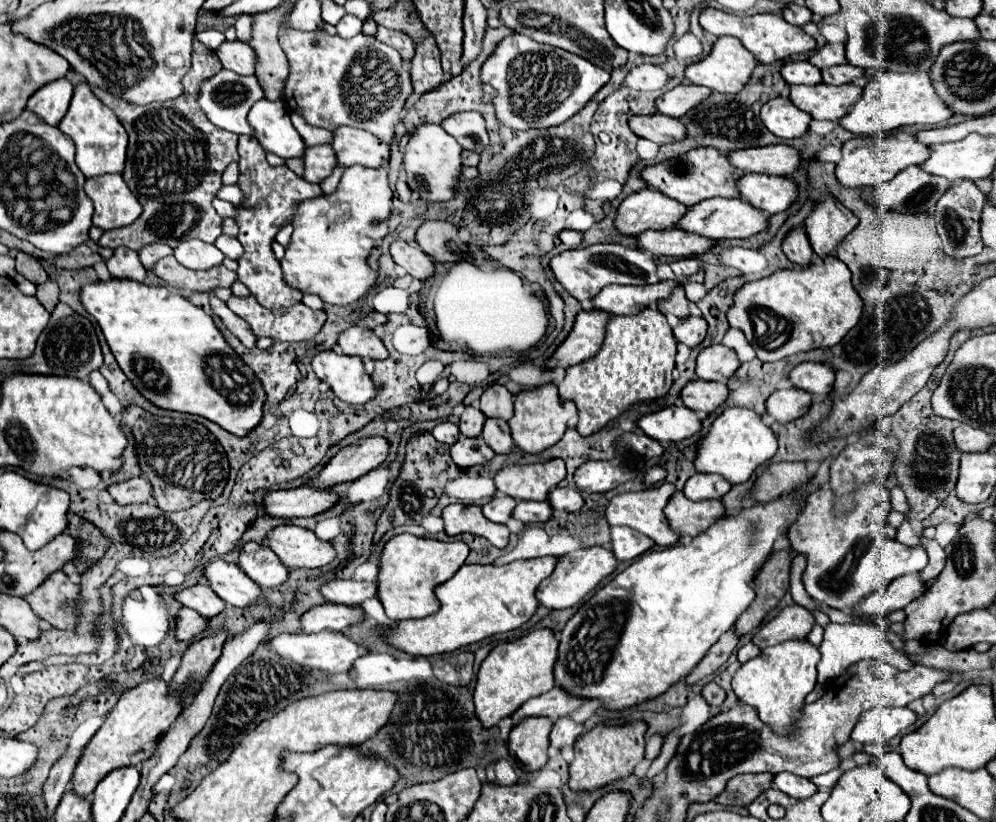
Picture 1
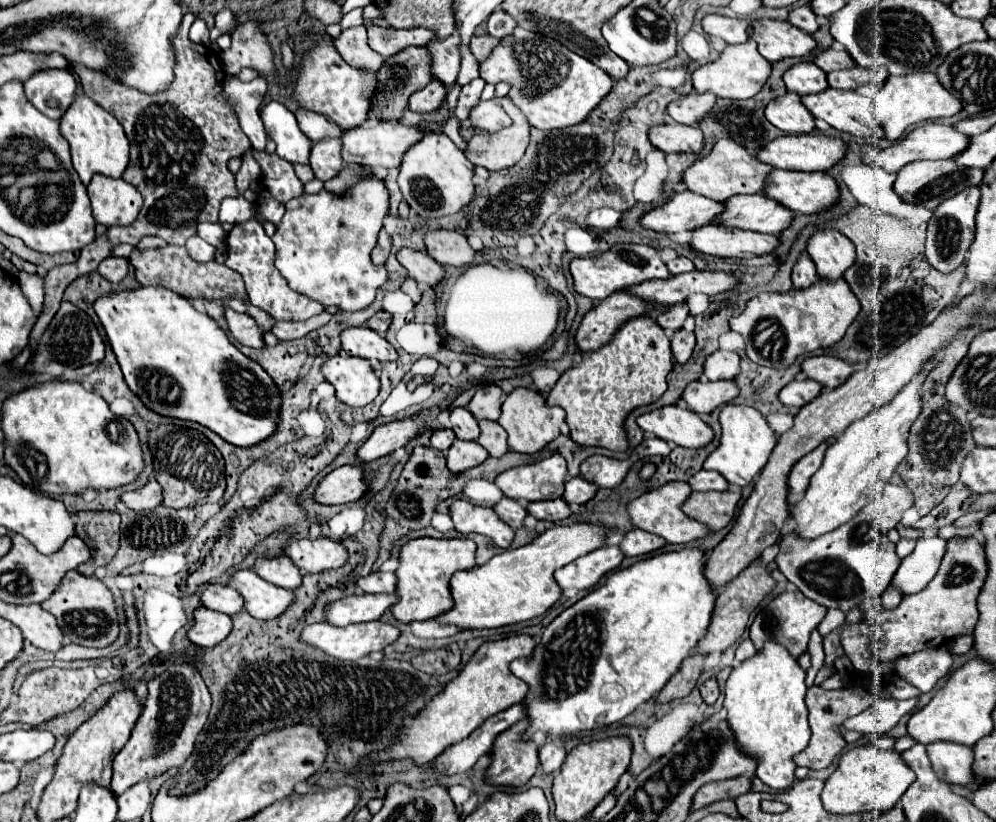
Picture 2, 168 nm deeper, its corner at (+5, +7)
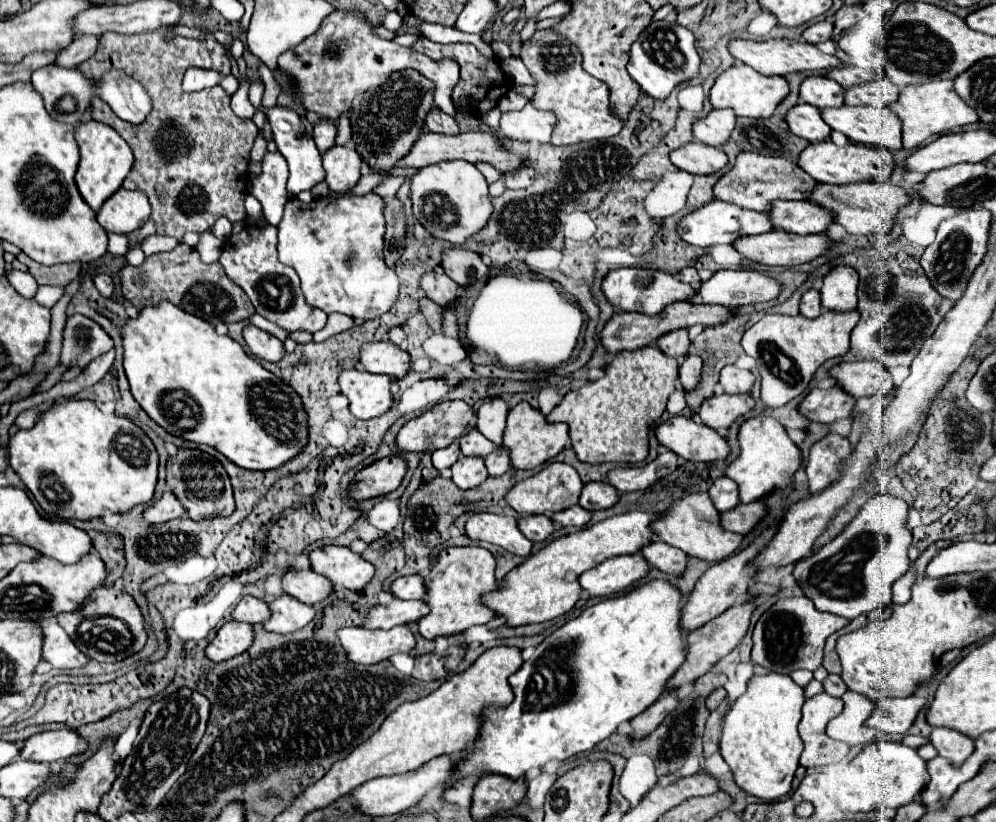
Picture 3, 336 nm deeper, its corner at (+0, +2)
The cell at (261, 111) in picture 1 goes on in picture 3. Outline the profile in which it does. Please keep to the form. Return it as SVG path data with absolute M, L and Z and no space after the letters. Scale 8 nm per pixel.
M285 106L267 108L265 116L267 116L269 124L271 124L273 140L275 140L277 148L279 148L279 152L285 156L285 160L289 164L289 172L291 174L289 174L289 180L287 180L287 196L295 198L299 192L311 190L315 184L323 182L325 180L325 170L321 166L321 154L319 154L313 138L307 134L301 116L295 110L285 108Z

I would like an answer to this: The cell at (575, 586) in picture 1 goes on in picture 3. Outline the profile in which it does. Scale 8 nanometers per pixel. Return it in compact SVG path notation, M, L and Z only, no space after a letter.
M641 554L615 556L603 564L587 570L579 582L585 592L597 598L607 598L631 590L641 578L649 574L651 566Z

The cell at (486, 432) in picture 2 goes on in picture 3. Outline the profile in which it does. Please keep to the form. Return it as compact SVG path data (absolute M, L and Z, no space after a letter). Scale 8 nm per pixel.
M499 446L493 454L489 454L485 458L485 468L487 468L487 472L489 472L491 478L497 478L497 476L509 472L511 470L511 460L509 460L507 450L503 446Z

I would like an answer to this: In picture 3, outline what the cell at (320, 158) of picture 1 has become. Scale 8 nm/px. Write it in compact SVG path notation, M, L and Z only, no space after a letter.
M333 146L323 154L323 168L327 172L327 184L331 192L345 194L361 178L361 158L353 148Z

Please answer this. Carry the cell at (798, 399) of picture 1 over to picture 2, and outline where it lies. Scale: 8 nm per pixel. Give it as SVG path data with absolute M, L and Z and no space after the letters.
M806 379L806 381L790 381L786 387L782 387L782 391L778 393L778 399L792 409L800 409L806 403L810 403L812 399L816 399L820 395L822 385Z

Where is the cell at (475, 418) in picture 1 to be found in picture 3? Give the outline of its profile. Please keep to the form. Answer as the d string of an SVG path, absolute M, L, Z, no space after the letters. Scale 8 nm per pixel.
M473 428L469 434L461 436L459 438L459 448L465 456L479 456L479 458L485 458L487 454L495 452L495 444L491 440L487 440L477 428Z

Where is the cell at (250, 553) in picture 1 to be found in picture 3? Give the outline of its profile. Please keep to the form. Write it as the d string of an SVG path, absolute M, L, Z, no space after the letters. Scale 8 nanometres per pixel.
M289 570L283 576L283 590L305 604L319 604L333 594L333 584L313 570Z

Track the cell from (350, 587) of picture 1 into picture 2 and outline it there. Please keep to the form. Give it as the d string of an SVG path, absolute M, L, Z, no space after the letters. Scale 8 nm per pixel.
M370 573L356 581L358 593L394 593L396 575L394 573Z

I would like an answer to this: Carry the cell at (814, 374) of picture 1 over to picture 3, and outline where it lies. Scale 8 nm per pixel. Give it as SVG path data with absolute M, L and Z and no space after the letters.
M875 360L843 362L831 370L839 386L855 398L889 396L893 392L893 378L889 370Z

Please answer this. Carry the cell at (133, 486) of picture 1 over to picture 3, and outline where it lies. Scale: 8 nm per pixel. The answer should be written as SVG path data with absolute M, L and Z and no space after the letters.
M165 492L161 496L161 500L157 500L155 504L145 508L143 516L151 524L163 524L163 522L169 522L169 520L185 516L185 510L183 510L183 504L175 498L175 494Z

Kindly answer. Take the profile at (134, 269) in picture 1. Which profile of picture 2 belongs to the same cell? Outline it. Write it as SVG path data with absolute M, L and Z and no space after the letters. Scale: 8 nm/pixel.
M106 257L100 263L98 273L112 283L120 283L128 275L128 259L126 257Z

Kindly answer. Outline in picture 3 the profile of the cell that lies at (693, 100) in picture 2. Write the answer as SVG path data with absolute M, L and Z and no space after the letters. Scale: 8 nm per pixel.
M713 108L705 118L693 124L693 136L695 140L703 144L721 148L729 140L731 130L735 128L735 122L737 122L737 114L733 110L727 110L727 108L715 110Z

